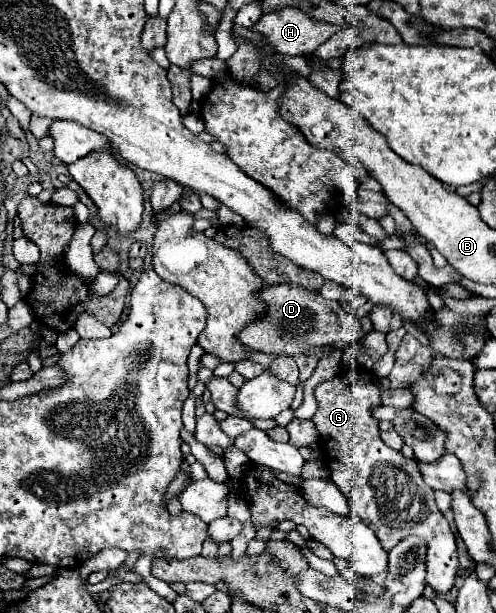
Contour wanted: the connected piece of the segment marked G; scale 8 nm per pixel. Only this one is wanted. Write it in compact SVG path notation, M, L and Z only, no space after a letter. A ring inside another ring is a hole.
M406 333L396 351L394 369L386 379L378 379L364 369L354 369L320 383L314 391L318 411L312 421L320 433L320 449L326 449L330 479L346 495L352 513L376 531L376 537L386 551L392 551L400 539L410 535L422 537L426 541L426 583L436 593L448 593L458 571L454 533L450 531L446 517L438 511L434 491L424 483L416 461L386 447L380 439L378 421L370 415L370 409L380 405L382 389L414 383L424 369L428 369L430 361L430 349L416 335Z

